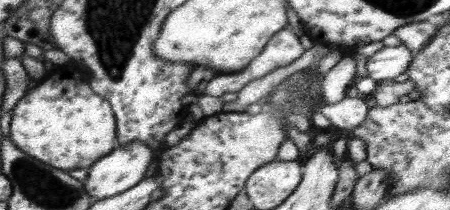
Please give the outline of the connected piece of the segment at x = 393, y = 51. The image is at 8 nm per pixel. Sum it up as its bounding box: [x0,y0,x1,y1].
[367,45,413,82]

